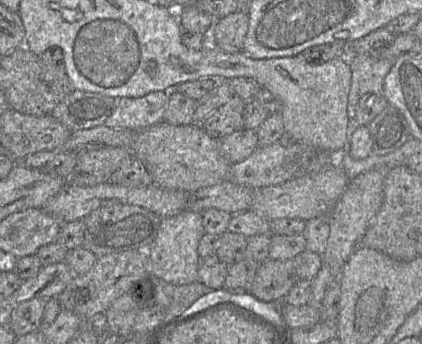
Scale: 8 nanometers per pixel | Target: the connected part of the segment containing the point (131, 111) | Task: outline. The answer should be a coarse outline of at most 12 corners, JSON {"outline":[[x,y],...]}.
{"outline":[[176,84],[116,99],[104,125],[139,131],[164,121]]}

